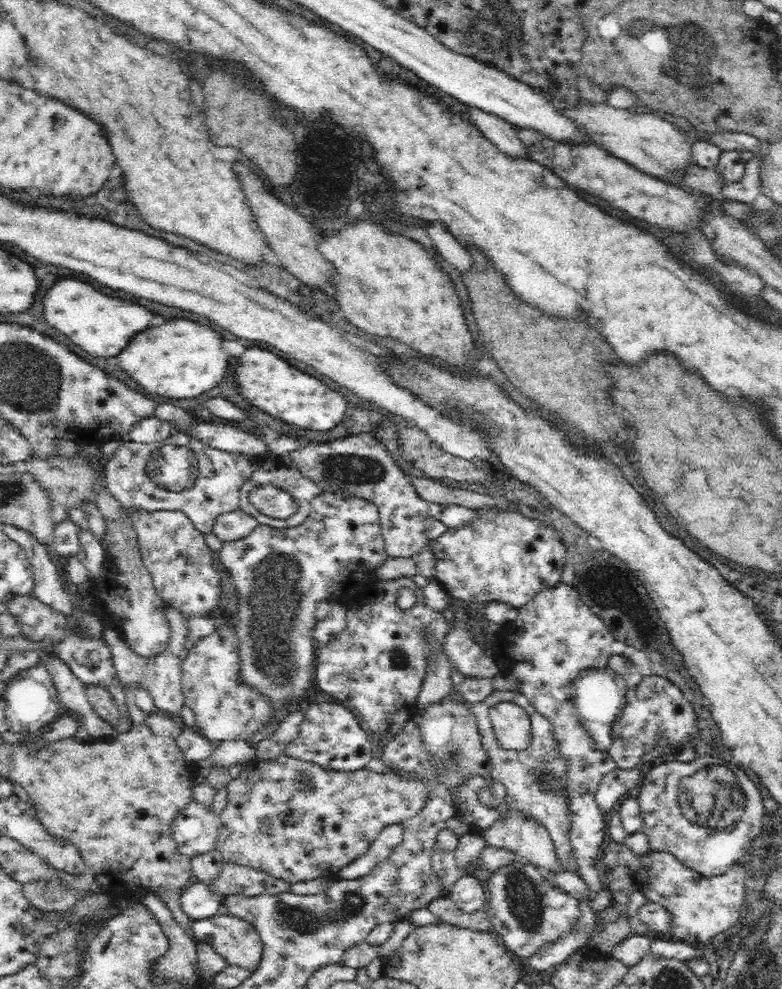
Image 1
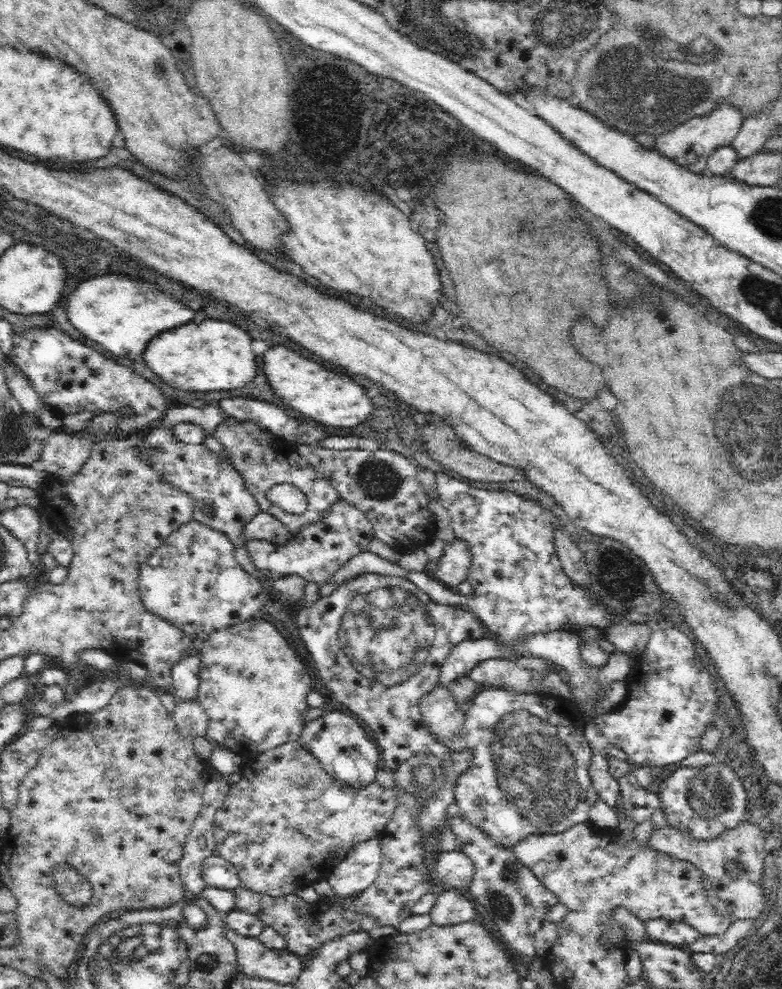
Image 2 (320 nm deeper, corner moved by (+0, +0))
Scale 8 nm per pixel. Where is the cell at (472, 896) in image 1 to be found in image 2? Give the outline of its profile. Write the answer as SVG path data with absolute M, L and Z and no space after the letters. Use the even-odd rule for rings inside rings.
M452 887L450 890L442 889L438 893L429 916L432 924L443 927L470 922L475 914L476 906L472 898Z

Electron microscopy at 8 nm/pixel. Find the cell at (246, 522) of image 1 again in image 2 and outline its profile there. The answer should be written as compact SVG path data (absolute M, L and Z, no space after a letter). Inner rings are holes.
M260 510L240 526L240 538L244 544L256 539L284 541L284 538L290 535L291 531L285 524L278 521L275 516Z

